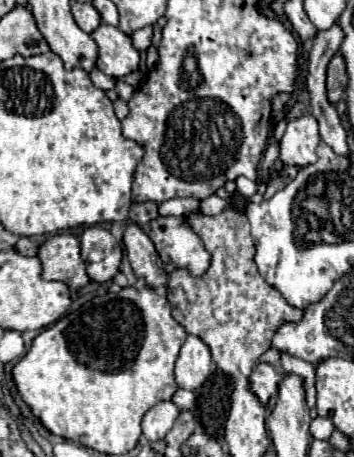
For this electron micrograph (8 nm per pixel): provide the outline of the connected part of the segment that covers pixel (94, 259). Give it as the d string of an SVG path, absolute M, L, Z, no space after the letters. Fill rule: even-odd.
M88 227L80 235L80 255L86 263L88 277L92 281L104 283L112 281L120 269L122 245L112 237L108 229Z

